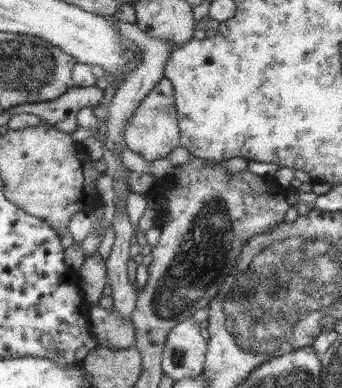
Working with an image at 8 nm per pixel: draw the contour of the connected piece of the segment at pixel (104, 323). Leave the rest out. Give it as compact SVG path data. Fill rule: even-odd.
M91 303L90 323L98 345L123 350L135 345L135 331L130 317L120 317L114 309L106 312L98 303Z

